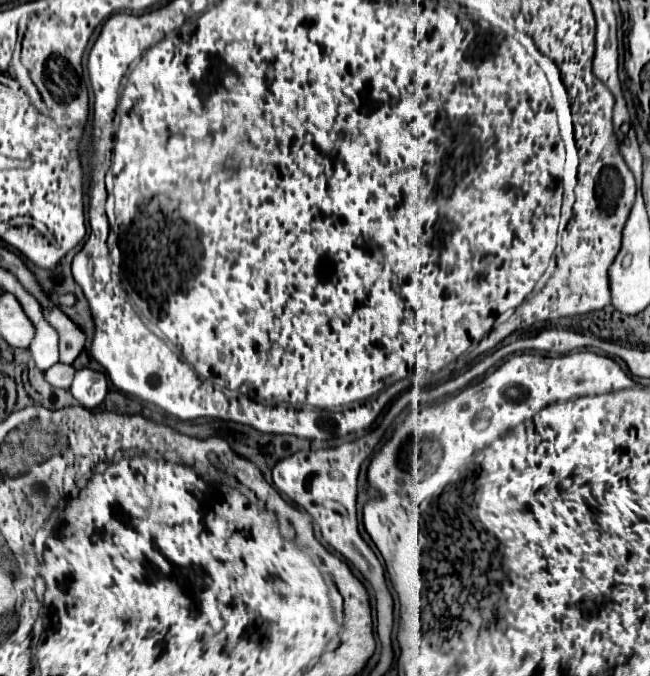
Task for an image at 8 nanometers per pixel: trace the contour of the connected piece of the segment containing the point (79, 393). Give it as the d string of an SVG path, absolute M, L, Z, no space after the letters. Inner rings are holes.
M89 368L77 370L75 380L71 384L71 394L77 398L81 406L95 408L107 396L107 376Z

